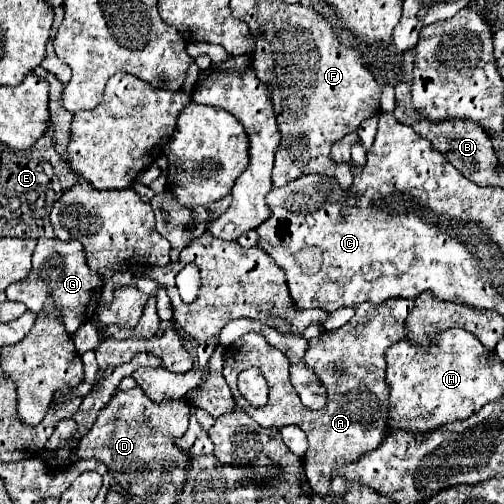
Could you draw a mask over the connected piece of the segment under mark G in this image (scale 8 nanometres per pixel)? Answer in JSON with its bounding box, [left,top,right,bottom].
[5,237,103,335]

